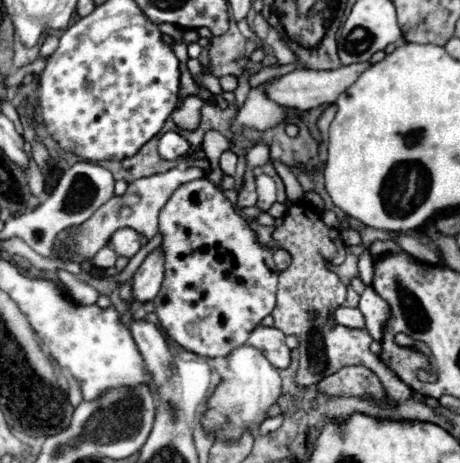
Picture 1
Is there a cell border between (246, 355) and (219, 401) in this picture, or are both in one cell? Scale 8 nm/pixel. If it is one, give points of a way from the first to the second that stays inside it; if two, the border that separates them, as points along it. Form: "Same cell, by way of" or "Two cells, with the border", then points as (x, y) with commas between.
Same cell, by way of (223, 401)

